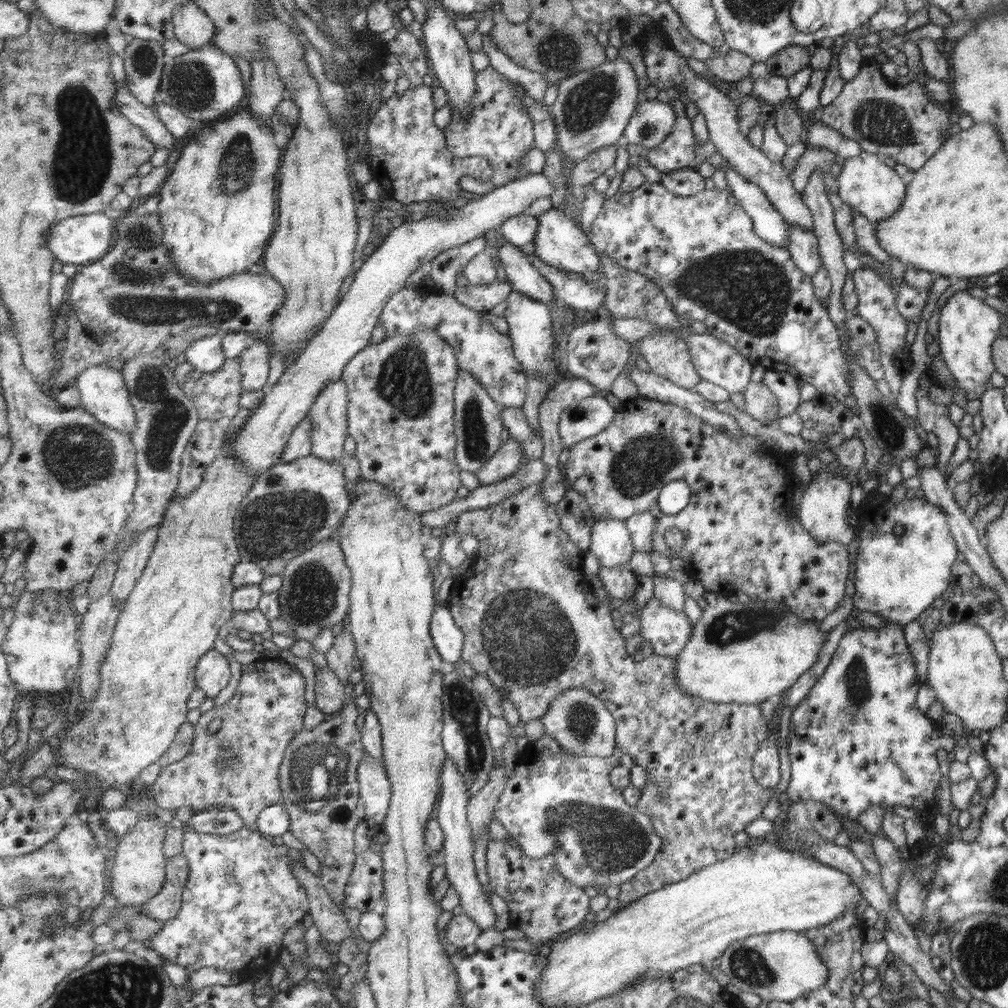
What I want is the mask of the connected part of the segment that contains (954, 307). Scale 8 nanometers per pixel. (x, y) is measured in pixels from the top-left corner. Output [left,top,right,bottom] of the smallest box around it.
[938,291,1003,400]

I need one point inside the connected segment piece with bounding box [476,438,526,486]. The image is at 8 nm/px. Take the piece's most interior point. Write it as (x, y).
(507, 460)

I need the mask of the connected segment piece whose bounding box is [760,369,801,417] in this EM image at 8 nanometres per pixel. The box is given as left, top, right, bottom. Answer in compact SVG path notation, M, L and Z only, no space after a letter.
M765 369L760 382L773 394L779 417L787 416L796 410L801 401L797 379L784 372Z

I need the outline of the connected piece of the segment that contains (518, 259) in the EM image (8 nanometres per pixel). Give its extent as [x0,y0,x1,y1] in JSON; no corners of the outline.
[498,242,555,306]

